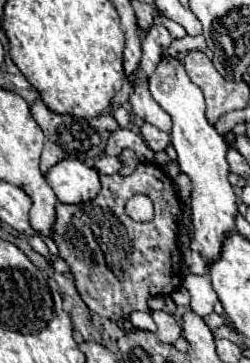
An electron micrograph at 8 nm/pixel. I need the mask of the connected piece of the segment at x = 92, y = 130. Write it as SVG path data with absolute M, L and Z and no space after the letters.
M40 99L30 109L32 109L34 119L38 121L38 125L44 131L44 151L42 151L42 159L40 159L42 173L46 173L50 167L54 167L56 163L60 163L64 159L86 161L90 157L94 157L94 159L102 157L108 135L114 129L118 129L116 119L108 113L104 113L100 117L92 117L92 119L82 119L82 117L74 117L74 115L60 115L60 113L52 113Z

